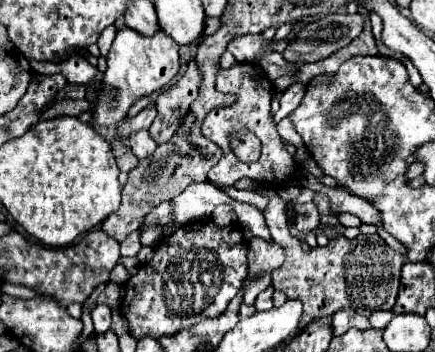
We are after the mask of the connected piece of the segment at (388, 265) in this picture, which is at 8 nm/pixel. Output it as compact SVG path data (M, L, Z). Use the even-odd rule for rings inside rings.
M281 196L269 198L267 208L263 210L271 238L285 248L285 262L275 272L271 272L275 290L285 292L289 298L299 298L303 302L303 320L299 330L303 330L313 318L329 318L341 308L353 308L363 316L371 316L373 310L391 310L395 306L399 276L403 258L391 250L379 234L359 234L349 240L345 236L329 240L327 246L305 248L297 236L289 232L287 226L287 200Z

